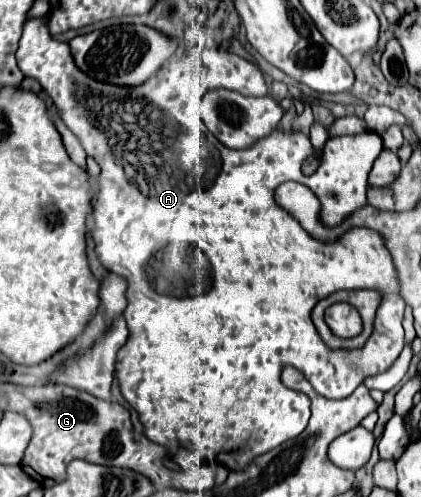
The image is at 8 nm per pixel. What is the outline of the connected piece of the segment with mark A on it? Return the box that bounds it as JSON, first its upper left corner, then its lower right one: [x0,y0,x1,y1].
[17,19,405,469]

